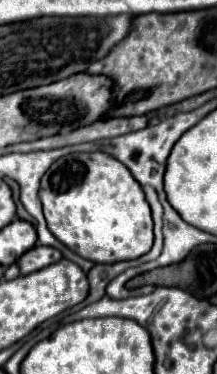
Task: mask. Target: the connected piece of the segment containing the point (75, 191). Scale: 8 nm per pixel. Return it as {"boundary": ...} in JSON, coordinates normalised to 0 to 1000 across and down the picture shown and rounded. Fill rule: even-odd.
{"boundary":[[[488,406],[313,412],[295,422],[267,422],[194,471],[175,519],[230,620],[396,695],[525,706],[553,695],[645,690],[700,663],[700,578],[654,497],[618,481],[618,471],[571,439],[553,439],[535,422],[507,422]]]}

